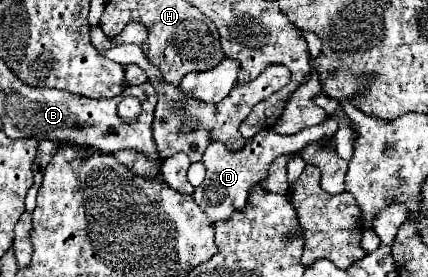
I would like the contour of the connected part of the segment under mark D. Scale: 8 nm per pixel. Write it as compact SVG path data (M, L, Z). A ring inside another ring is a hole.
M326 118L322 124L318 126L310 126L306 130L300 130L298 134L292 136L282 136L276 134L274 130L262 130L258 136L254 136L250 142L246 142L246 146L242 150L228 150L222 142L214 142L206 148L204 152L204 166L206 166L206 178L204 182L194 190L194 202L202 208L202 212L212 220L226 220L232 216L232 212L242 210L246 206L246 198L248 198L248 190L258 184L262 180L262 176L266 176L266 168L270 168L272 160L276 160L278 156L290 156L300 152L306 144L316 142L324 136L334 136L338 130L338 124L334 118Z

